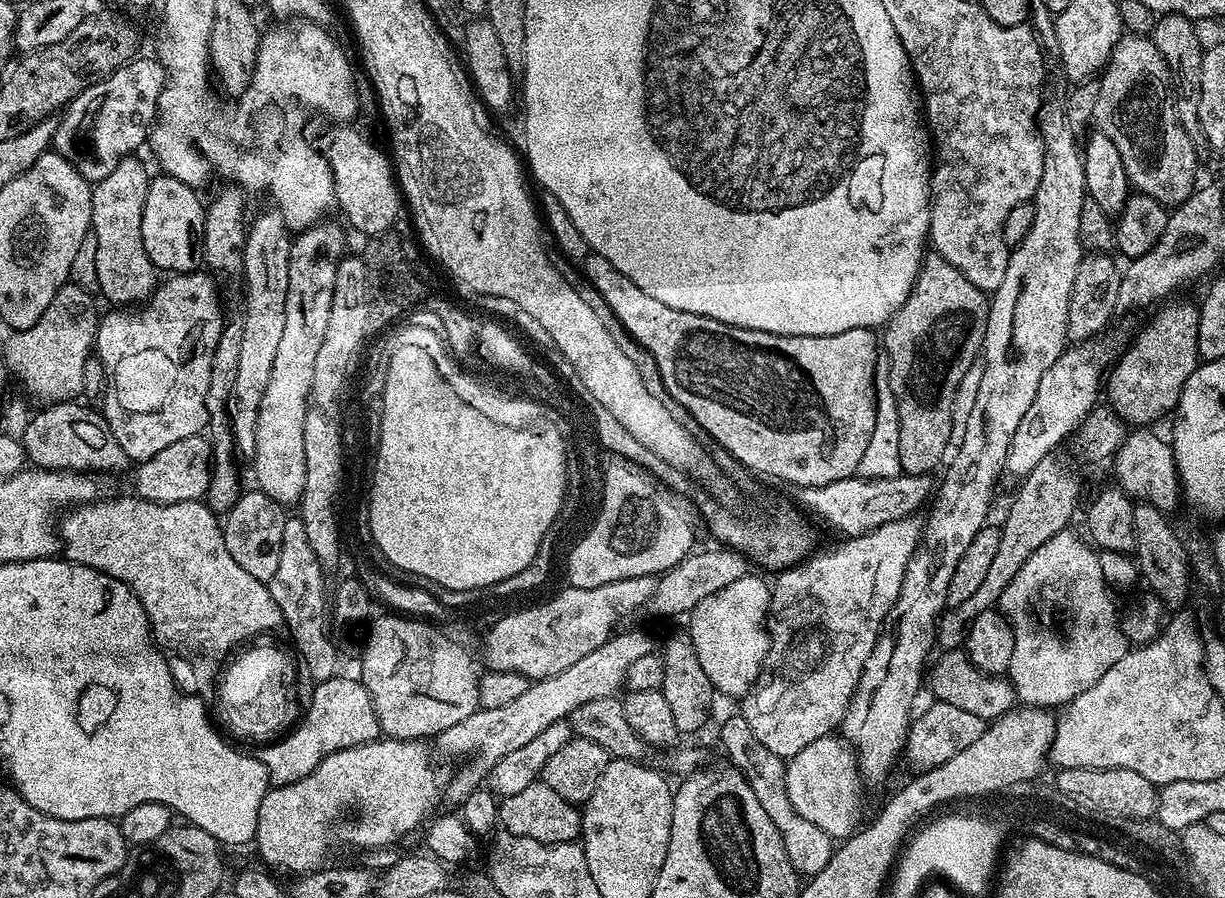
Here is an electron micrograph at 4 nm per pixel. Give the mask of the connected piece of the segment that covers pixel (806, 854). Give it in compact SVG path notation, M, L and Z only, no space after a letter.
M737 714L727 719L722 725L718 741L719 747L724 747L724 752L729 756L731 767L736 768L746 778L750 790L754 790L758 802L762 802L762 810L774 822L774 826L780 832L782 842L786 846L786 854L794 866L797 874L804 878L816 876L826 862L830 862L834 851L834 841L814 822L806 822L794 806L790 806L790 798L786 794L786 760L778 754L770 754L758 738L754 738L754 730L750 730L750 722L746 722L743 714Z

